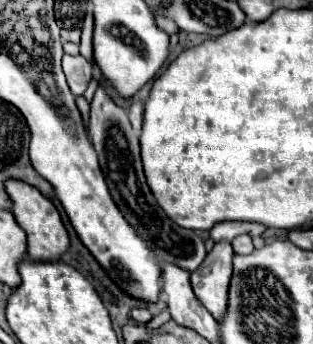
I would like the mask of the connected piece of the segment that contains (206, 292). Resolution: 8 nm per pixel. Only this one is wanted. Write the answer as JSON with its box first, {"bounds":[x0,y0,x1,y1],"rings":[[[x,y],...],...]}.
{"bounds":[191,241,233,319],"rings":[[[219,241],[207,253],[205,261],[191,273],[191,285],[197,299],[215,319],[219,319],[223,307],[227,307],[227,287],[233,271],[231,259],[231,243]]]}

